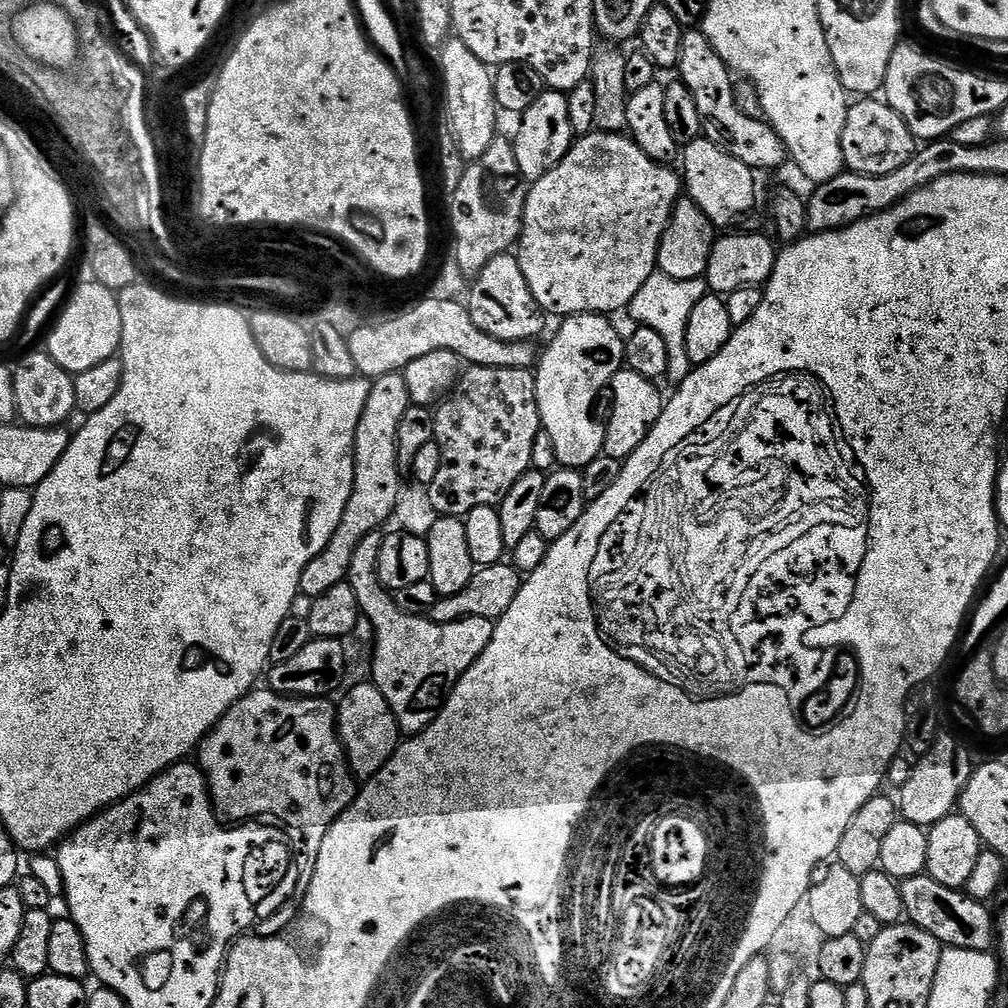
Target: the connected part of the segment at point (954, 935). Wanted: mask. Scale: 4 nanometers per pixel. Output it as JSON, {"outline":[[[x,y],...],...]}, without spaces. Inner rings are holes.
{"outline":[[[920,873],[914,878],[899,883],[903,906],[907,919],[933,934],[942,946],[958,949],[978,950],[989,952],[996,942],[996,922],[983,902],[972,899],[965,891],[942,886]]]}

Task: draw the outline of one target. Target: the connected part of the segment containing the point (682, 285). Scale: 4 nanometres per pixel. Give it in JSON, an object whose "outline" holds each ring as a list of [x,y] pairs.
{"outline":[[[655,272],[643,283],[642,288],[629,304],[629,315],[639,325],[654,330],[664,339],[668,348],[668,368],[665,379],[670,382],[669,385],[681,384],[692,372],[694,366],[689,360],[689,354],[686,353],[686,327],[694,306],[707,294],[707,284],[702,278],[674,279],[664,273]]]}

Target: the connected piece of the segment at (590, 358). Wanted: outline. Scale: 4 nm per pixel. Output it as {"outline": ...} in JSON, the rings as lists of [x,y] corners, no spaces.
{"outline":[[[587,312],[569,316],[559,321],[560,329],[556,337],[548,344],[548,349],[541,351],[535,365],[536,389],[538,390],[538,414],[540,427],[554,441],[556,463],[562,468],[582,470],[604,450],[605,425],[592,417],[592,407],[600,396],[600,391],[611,385],[614,374],[625,367],[625,340],[619,336],[613,321],[607,315]]]}

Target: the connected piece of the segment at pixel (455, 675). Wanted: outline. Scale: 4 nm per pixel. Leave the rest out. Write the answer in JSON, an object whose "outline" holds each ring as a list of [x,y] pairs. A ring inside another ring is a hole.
{"outline":[[[383,531],[374,534],[366,534],[366,539],[354,550],[354,562],[350,562],[347,583],[351,584],[354,594],[358,594],[358,606],[360,607],[363,619],[372,623],[376,631],[376,649],[372,652],[372,676],[371,683],[376,685],[378,690],[390,702],[390,710],[394,710],[394,718],[400,724],[401,733],[415,734],[423,732],[425,728],[432,725],[444,701],[447,700],[452,687],[461,680],[474,666],[474,662],[490,646],[492,637],[493,621],[486,618],[466,618],[449,624],[439,624],[426,616],[408,616],[402,610],[398,610],[393,593],[389,592],[380,583],[380,577],[376,575],[378,566],[378,554],[382,550],[382,542],[385,533]]]}

